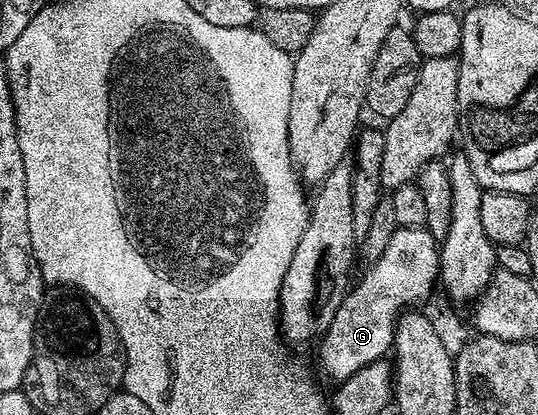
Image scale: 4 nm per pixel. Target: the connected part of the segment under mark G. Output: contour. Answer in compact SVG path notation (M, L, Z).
M427 227L398 228L386 251L366 269L364 278L349 288L342 299L342 307L338 307L334 319L330 319L330 327L318 341L320 369L332 383L350 379L350 375L354 375L354 371L362 371L366 363L389 356L401 313L419 306L416 304L426 300L432 288L437 288L440 275L438 238Z

